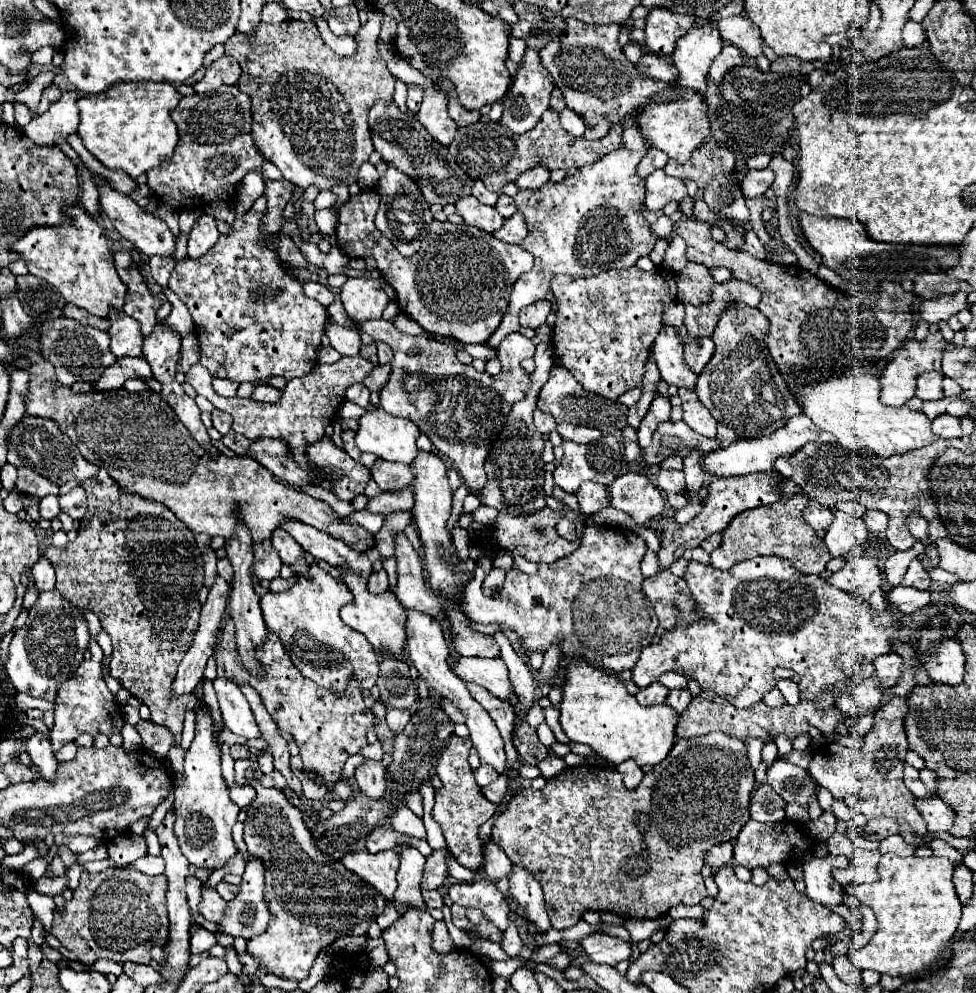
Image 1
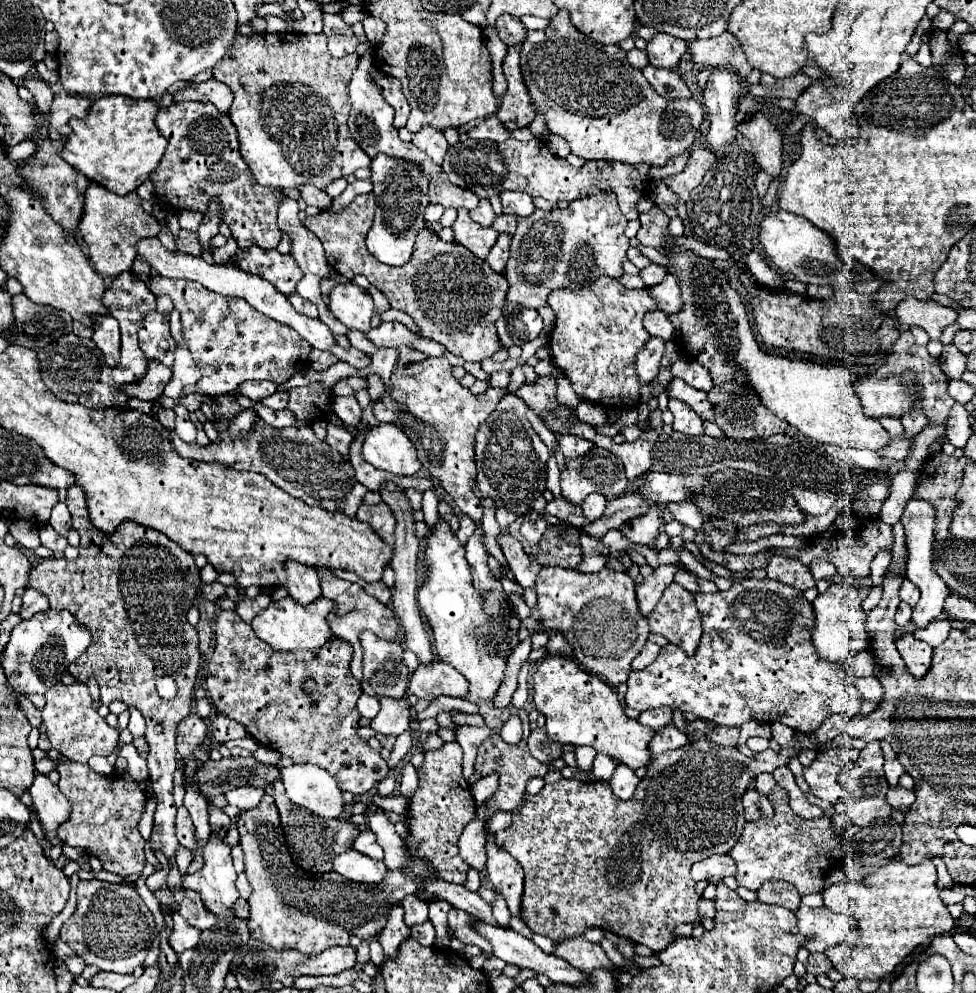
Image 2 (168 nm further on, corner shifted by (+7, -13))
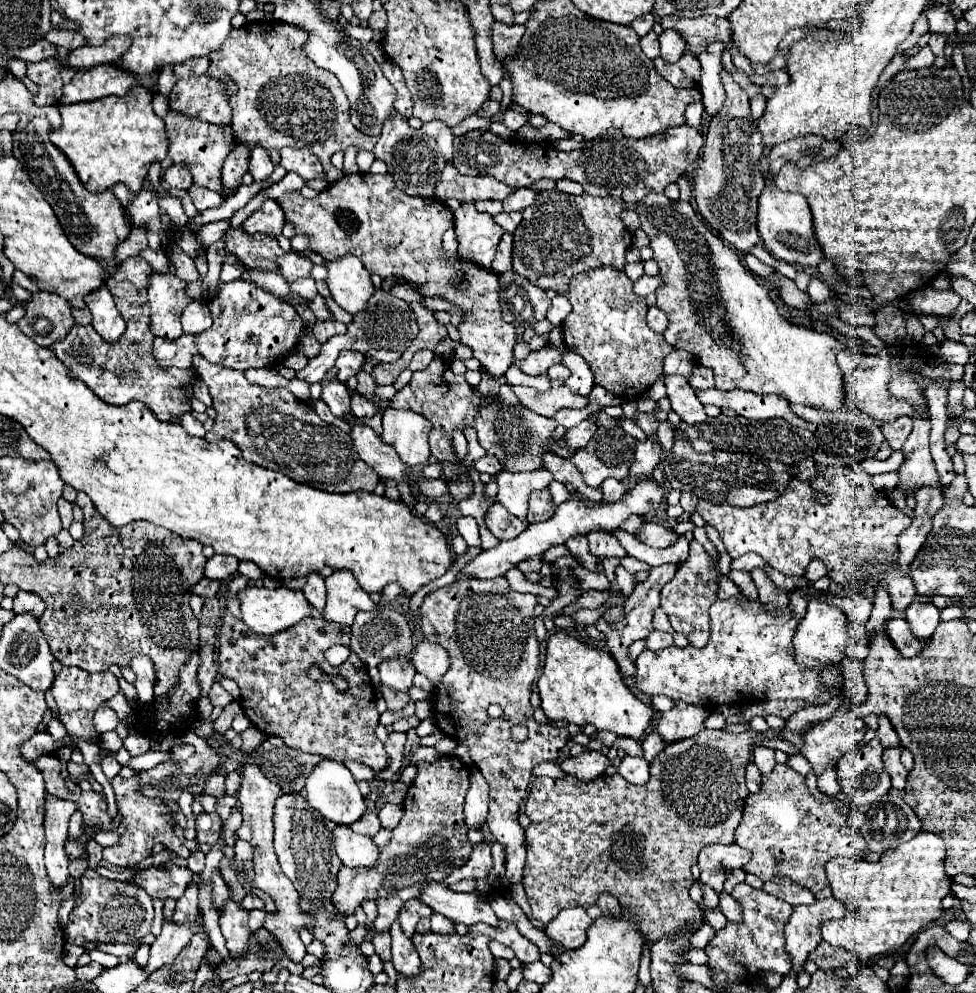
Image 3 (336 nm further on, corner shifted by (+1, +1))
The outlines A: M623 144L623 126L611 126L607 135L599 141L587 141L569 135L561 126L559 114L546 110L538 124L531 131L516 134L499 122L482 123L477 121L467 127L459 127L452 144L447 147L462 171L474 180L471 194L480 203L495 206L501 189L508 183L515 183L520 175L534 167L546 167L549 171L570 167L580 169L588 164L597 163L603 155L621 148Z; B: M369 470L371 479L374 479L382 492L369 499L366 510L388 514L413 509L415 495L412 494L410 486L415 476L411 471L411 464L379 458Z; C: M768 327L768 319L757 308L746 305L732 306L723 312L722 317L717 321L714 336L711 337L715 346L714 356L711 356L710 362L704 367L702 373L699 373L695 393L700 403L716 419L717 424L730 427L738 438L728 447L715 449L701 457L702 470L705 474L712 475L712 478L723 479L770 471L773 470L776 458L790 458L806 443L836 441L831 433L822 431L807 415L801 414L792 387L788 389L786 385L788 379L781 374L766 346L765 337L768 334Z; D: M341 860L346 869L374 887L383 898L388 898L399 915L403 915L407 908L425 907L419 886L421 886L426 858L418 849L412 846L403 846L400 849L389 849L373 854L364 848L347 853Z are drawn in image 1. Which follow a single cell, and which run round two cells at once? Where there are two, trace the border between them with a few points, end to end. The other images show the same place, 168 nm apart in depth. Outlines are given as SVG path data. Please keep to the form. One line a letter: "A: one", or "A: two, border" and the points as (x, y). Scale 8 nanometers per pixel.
A: two, border (474, 180), (479, 179), (490, 190), (499, 193)
B: two, border (409, 487), (407, 485), (397, 490), (382, 492)
C: two, border (800, 414), (790, 418), (770, 434), (757, 438), (747, 439), (740, 437), (738, 439)
D: two, border (398, 849), (398, 868), (395, 874), (396, 889), (393, 892), (391, 901)

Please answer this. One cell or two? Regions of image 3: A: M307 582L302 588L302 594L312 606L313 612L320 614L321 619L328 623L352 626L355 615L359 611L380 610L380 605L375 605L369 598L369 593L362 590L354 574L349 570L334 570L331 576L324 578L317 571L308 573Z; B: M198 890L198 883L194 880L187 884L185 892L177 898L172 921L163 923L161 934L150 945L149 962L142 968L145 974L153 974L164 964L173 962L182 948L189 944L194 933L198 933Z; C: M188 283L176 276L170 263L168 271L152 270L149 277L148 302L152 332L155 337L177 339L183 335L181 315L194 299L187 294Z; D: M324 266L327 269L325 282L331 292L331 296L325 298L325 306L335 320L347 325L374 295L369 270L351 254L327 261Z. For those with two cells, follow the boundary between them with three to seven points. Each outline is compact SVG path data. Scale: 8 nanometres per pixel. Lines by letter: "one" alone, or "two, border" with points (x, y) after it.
A: two, border (325, 578), (326, 597), (321, 614)
B: two, border (171, 921), (181, 922), (188, 919), (193, 933)
C: one
D: two, border (329, 297), (332, 297), (352, 315)

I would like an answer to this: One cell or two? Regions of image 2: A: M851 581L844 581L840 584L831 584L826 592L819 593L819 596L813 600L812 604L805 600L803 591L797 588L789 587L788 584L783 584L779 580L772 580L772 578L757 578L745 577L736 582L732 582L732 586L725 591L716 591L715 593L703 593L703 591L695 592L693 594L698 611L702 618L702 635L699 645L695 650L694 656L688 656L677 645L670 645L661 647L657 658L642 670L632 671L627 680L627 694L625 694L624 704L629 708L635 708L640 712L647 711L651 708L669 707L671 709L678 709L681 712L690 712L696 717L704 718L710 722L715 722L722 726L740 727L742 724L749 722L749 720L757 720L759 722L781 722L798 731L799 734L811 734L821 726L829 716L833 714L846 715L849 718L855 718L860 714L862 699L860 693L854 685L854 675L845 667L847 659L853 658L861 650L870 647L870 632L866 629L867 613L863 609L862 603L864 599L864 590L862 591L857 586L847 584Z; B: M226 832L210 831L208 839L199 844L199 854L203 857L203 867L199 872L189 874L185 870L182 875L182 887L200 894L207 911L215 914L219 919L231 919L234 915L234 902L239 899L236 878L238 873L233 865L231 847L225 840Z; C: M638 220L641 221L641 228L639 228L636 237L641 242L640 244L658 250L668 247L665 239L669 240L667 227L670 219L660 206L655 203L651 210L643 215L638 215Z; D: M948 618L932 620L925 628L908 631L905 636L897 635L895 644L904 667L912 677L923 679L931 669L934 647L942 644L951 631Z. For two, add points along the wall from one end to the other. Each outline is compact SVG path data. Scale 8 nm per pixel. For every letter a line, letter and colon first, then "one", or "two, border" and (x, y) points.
A: two, border (812, 604), (814, 627), (811, 631), (811, 643), (824, 659), (844, 663)
B: one
C: one
D: two, border (911, 631), (916, 638), (926, 641), (933, 647)

